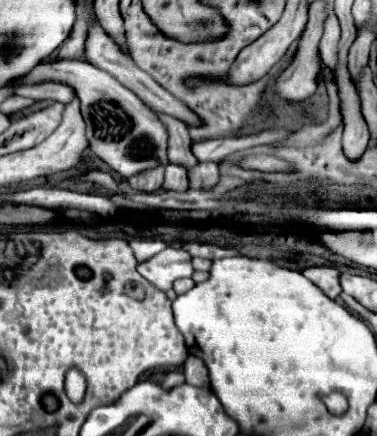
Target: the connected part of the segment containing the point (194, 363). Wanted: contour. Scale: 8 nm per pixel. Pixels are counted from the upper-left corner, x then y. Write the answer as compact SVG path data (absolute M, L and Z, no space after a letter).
M188 355L188 359L184 361L182 367L184 367L182 371L184 371L184 377L186 377L188 385L194 385L194 387L208 387L210 385L208 369L206 369L206 365L198 357Z

